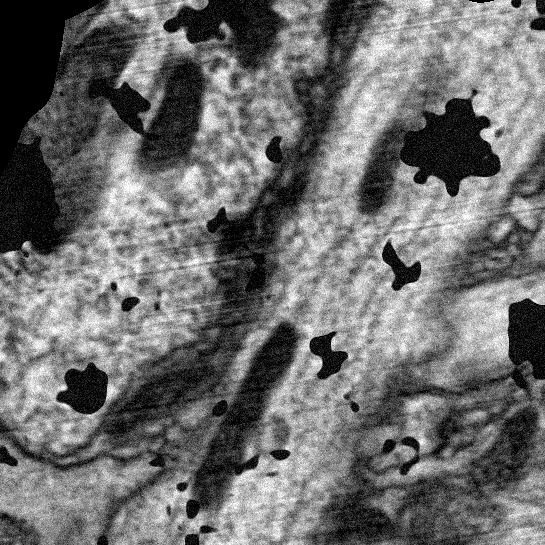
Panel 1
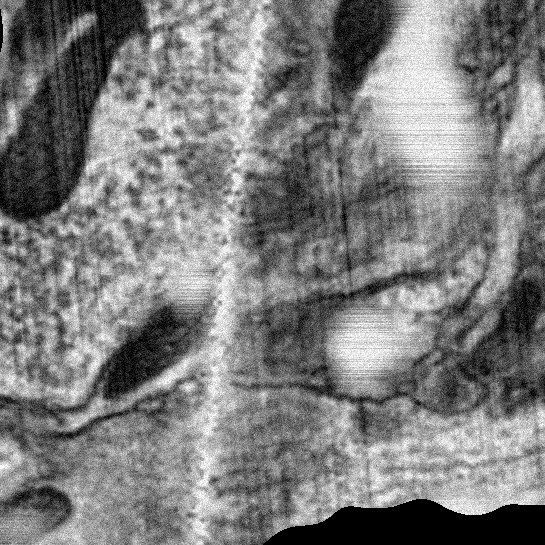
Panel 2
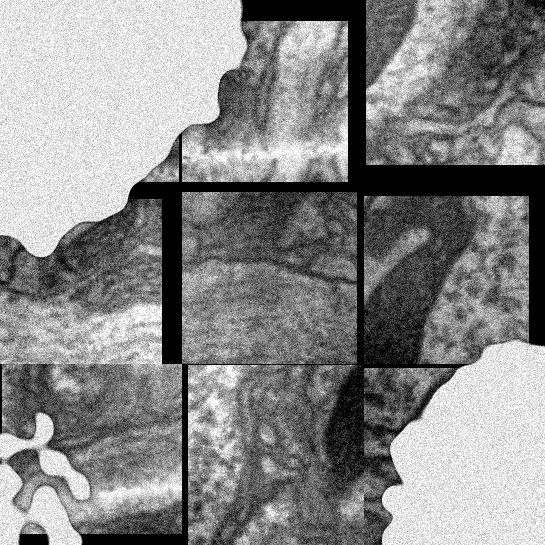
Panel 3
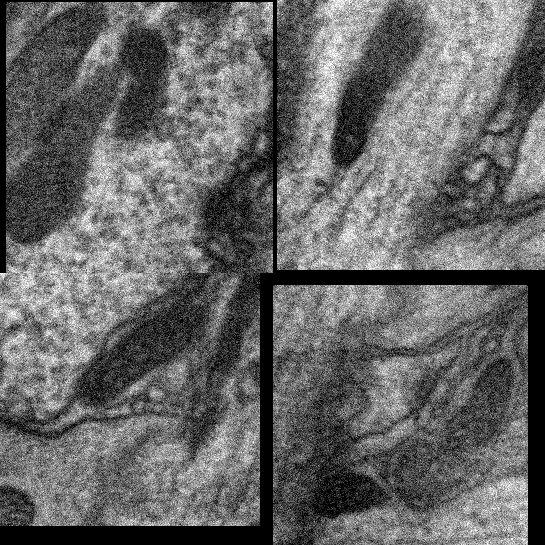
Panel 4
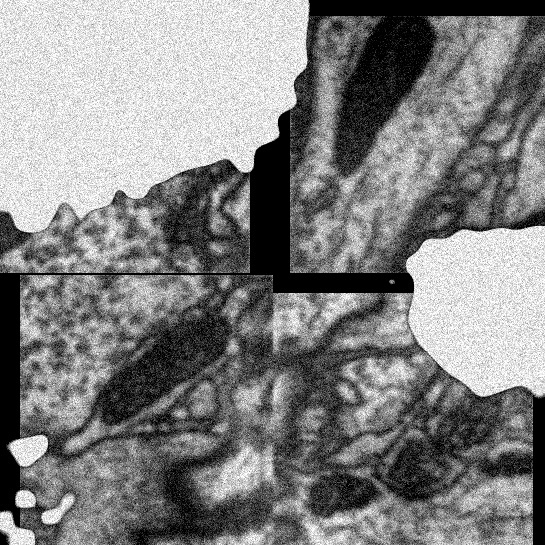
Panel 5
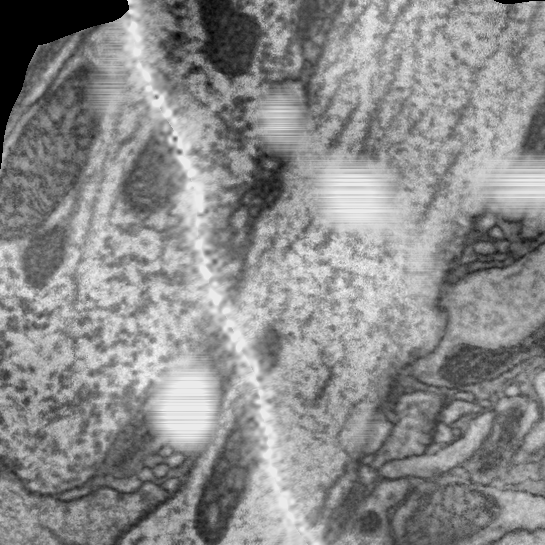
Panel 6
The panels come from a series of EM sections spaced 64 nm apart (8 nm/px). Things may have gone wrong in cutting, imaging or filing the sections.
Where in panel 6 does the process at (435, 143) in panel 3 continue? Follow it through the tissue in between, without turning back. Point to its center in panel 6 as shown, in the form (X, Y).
(483, 225)

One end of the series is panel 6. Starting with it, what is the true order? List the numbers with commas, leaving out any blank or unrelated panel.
6, 1, 4, 5, 2, 3

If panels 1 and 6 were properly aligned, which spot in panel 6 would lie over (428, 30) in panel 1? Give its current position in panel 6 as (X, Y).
(402, 26)

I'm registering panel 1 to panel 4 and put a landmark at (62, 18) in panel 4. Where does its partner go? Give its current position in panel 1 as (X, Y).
(103, 33)

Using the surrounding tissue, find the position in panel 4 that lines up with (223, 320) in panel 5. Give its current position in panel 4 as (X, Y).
(201, 304)

